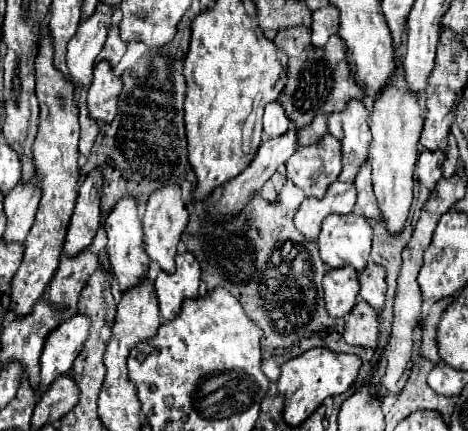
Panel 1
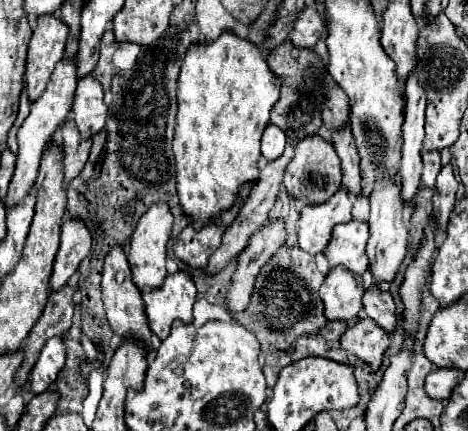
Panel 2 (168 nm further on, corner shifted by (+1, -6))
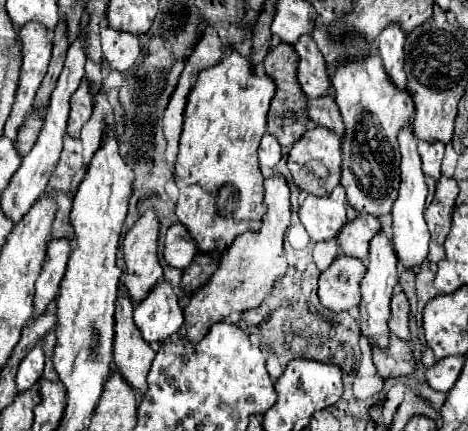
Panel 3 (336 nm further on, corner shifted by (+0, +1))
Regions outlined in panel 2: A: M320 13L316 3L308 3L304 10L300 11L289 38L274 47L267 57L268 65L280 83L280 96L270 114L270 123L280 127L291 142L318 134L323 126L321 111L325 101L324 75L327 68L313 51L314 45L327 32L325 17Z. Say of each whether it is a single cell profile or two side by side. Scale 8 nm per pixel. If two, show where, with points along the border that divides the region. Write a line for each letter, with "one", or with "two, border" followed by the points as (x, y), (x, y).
A: two, border (288, 38), (300, 48), (310, 48), (312, 50)

